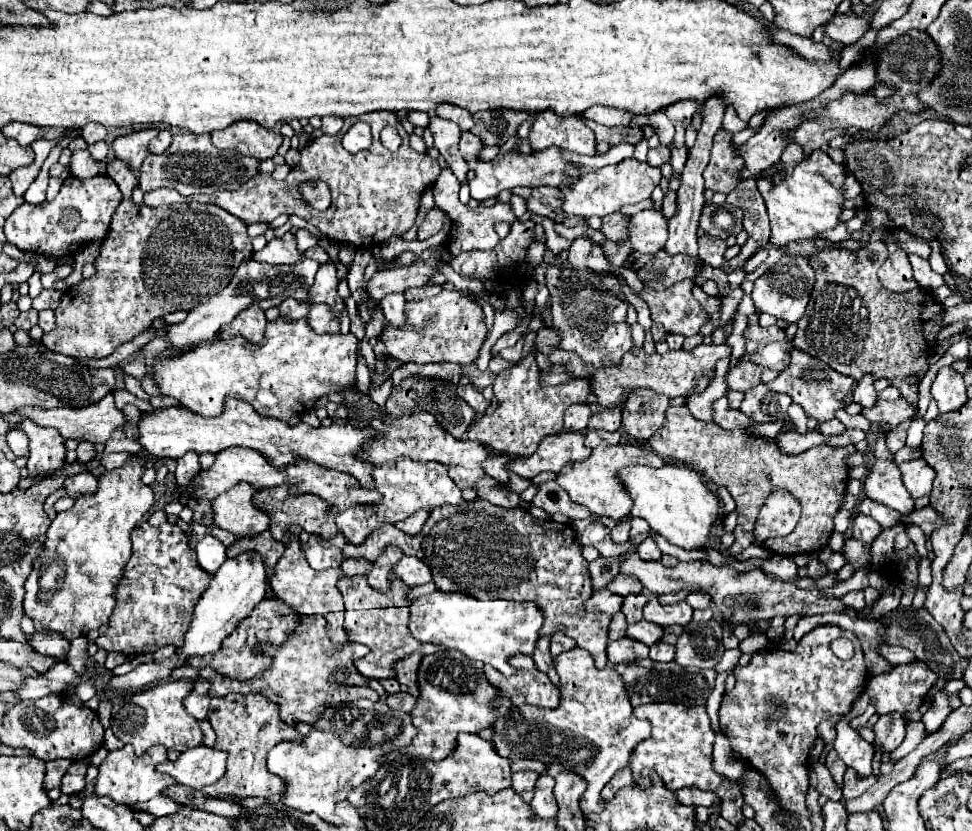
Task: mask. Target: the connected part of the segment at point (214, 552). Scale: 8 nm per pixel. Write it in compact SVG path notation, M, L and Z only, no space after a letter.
M211 534L203 536L203 540L197 544L195 548L197 552L197 562L205 572L215 574L219 570L219 566L227 560L227 548L223 546L223 542Z

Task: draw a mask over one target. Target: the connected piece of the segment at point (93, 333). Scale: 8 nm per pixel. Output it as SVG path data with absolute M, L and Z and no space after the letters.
M121 160L109 162L107 170L109 170L109 176L117 182L123 194L123 200L113 214L111 230L103 240L99 258L95 260L97 274L65 290L61 304L55 308L57 328L49 334L43 334L41 338L51 352L59 352L75 358L85 358L85 356L105 358L117 346L149 330L155 318L177 310L189 312L203 298L211 294L219 294L219 290L223 290L223 286L231 282L237 266L243 260L249 260L253 254L251 236L247 234L247 224L239 222L239 218L235 218L233 214L227 214L227 210L215 204L201 204L201 202L159 206L159 208L133 204L131 192L139 182L135 174Z

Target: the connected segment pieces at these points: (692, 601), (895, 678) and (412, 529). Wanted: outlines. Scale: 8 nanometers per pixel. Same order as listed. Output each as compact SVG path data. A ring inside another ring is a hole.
M693 592L693 594L687 596L687 604L689 604L691 608L705 610L705 608L711 606L711 596L707 596L707 594L703 594L703 592Z
M915 660L909 664L897 664L889 672L873 676L865 692L879 716L889 712L905 714L915 712L921 706L935 680L937 674L929 666L923 666L923 662Z
M419 510L419 512L415 512L411 518L407 518L407 520L403 520L403 522L397 522L395 526L397 526L399 530L403 530L405 534L415 536L415 534L419 534L419 530L423 530L423 524L425 524L427 516L429 516L429 514L427 514L425 510Z

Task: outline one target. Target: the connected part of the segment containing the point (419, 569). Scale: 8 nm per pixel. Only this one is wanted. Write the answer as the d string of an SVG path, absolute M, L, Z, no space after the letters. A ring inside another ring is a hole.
M403 556L401 562L395 566L395 574L407 586L421 586L421 584L431 582L431 570L425 566L423 560L415 556Z

